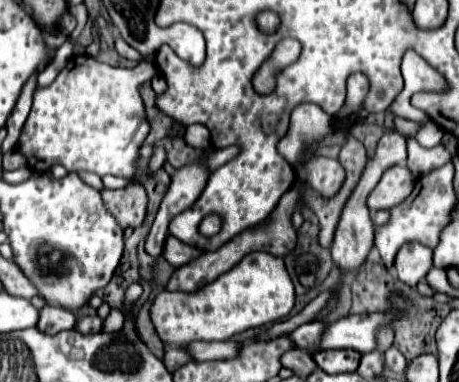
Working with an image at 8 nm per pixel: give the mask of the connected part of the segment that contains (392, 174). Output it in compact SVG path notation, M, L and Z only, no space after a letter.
M394 165L384 171L380 183L370 193L368 207L372 211L396 207L396 203L402 203L412 193L412 187L414 187L414 177L408 171L408 167Z

